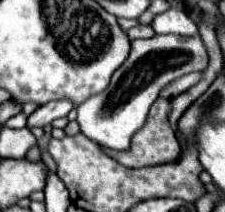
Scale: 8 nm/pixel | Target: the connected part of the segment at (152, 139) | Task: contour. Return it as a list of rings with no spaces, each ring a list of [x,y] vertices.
[[[158,97],[148,113],[142,129],[132,137],[132,147],[128,151],[108,151],[114,159],[130,169],[154,167],[164,163],[176,163],[180,159],[180,143],[168,125],[170,101]]]

